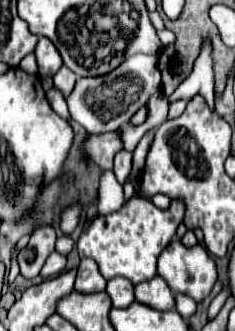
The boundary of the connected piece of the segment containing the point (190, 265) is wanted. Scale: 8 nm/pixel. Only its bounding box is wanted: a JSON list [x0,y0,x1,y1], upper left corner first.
[158,240,218,302]

